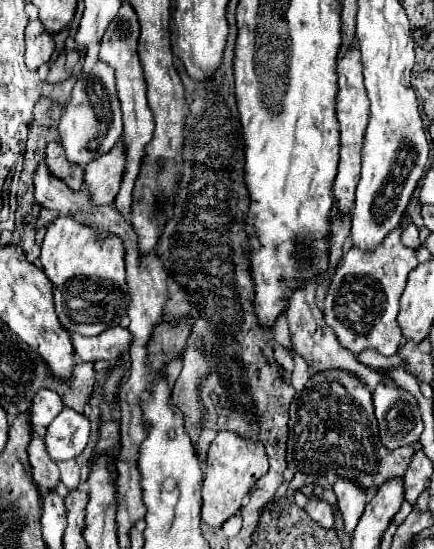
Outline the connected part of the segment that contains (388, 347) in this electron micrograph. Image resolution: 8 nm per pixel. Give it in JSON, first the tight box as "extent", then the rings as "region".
{"extent":[325,215,417,355],"region":[[[405,215],[405,221],[395,229],[395,233],[389,233],[389,237],[373,251],[373,253],[361,253],[359,249],[349,249],[343,257],[343,263],[335,269],[333,277],[331,277],[331,287],[327,291],[325,297],[325,323],[335,331],[339,343],[349,349],[351,353],[361,353],[363,349],[375,349],[381,355],[395,355],[399,345],[401,345],[401,327],[397,323],[397,315],[399,315],[399,299],[405,291],[407,285],[407,275],[415,269],[417,259],[415,259],[415,251],[405,247],[401,243],[401,231],[405,227],[405,223],[411,221],[409,215]]]}

